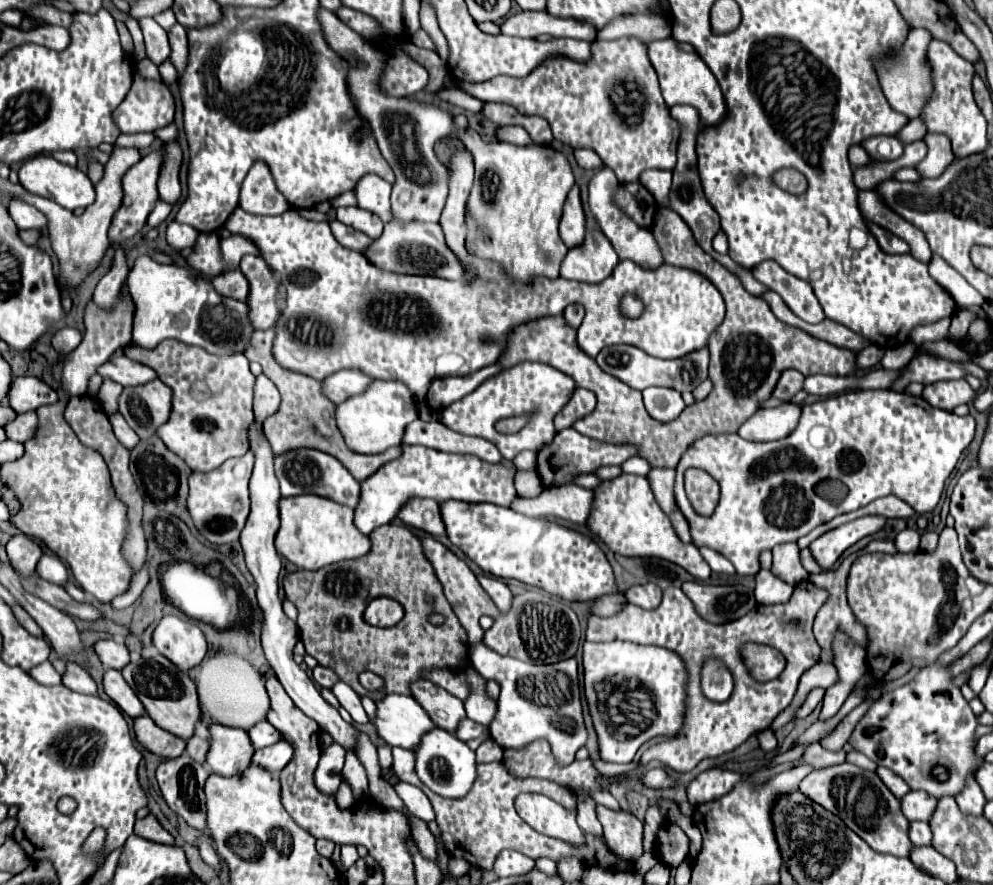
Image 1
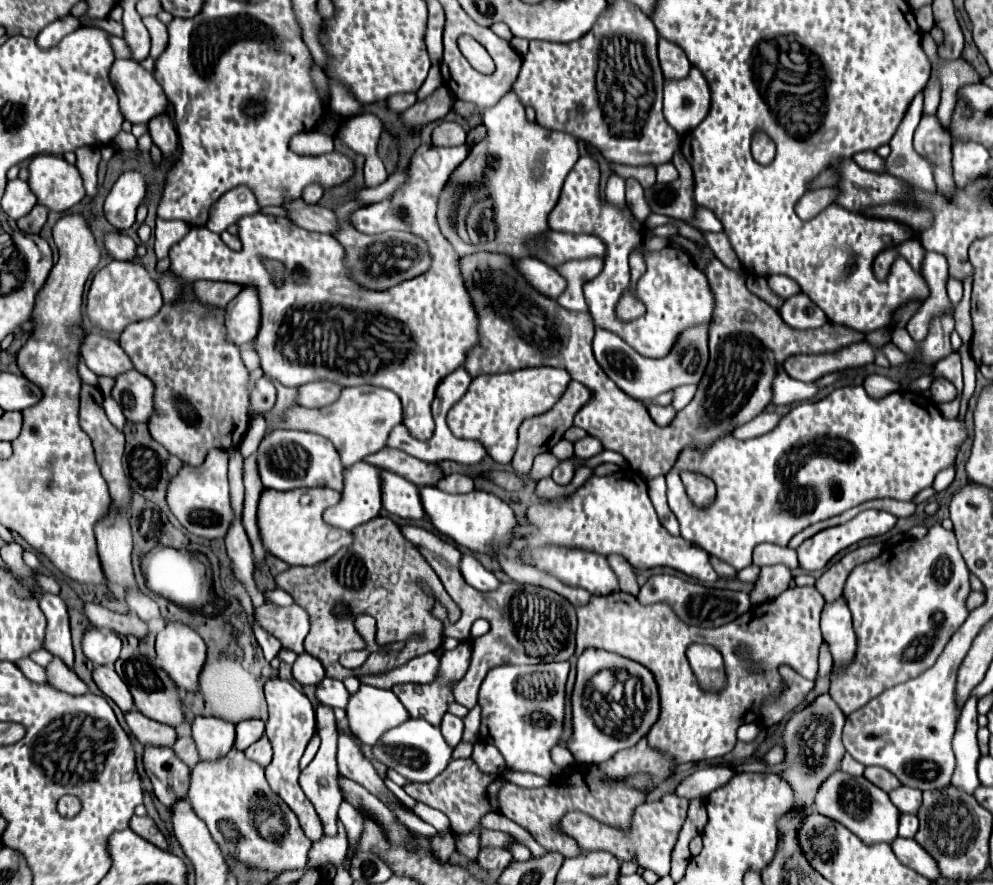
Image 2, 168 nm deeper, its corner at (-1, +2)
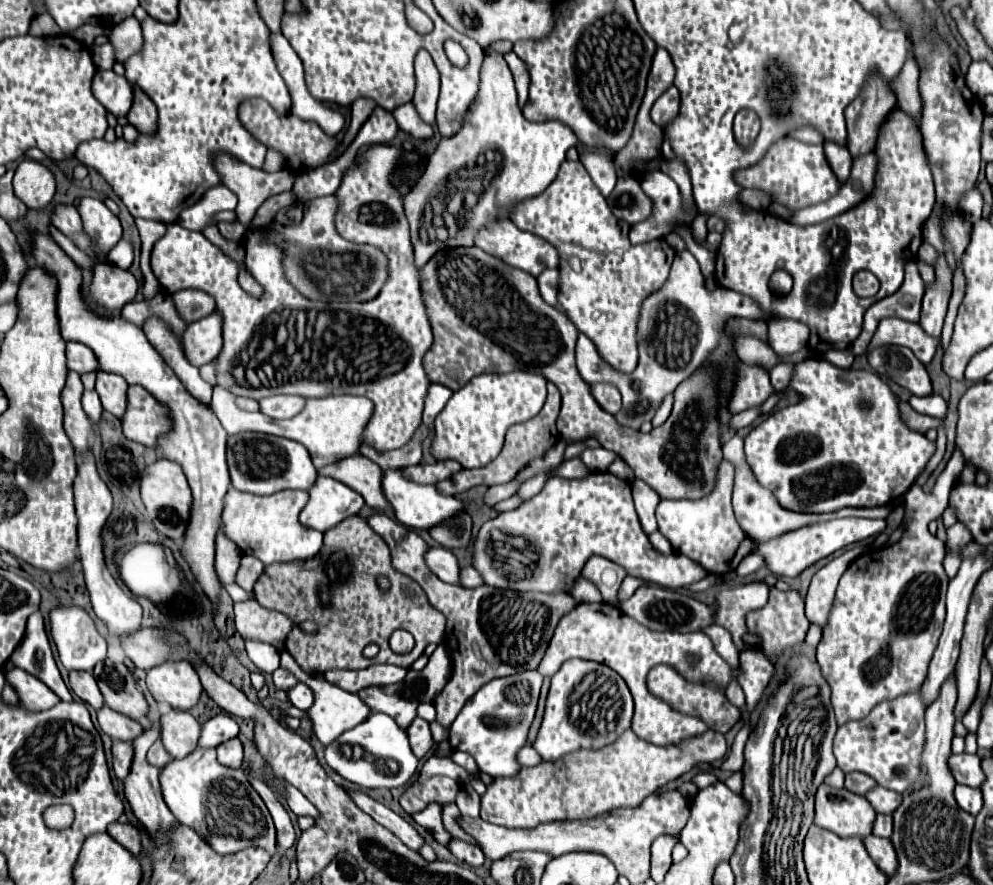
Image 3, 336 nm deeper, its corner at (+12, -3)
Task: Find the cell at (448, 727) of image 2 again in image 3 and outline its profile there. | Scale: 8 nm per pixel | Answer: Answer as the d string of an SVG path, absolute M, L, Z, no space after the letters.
M415 719L411 723L411 727L407 729L407 735L409 735L409 741L411 741L411 749L415 749L415 753L419 755L419 759L427 757L431 751L433 751L433 735L431 735L431 729L429 729L429 723L425 719Z

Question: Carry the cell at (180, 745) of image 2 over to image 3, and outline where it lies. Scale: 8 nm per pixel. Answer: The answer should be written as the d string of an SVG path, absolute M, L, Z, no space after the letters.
M155 741L155 745L151 745L151 749L149 749L149 753L147 753L147 761L149 761L151 765L163 769L169 761L173 761L173 757L165 751L165 747L163 747L161 741Z

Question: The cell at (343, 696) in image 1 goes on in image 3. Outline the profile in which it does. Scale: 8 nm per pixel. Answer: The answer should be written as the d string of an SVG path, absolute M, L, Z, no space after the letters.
M297 683L293 689L289 689L287 691L287 695L289 695L289 699L291 699L291 703L297 707L297 709L303 709L303 711L307 711L311 705L313 705L313 691L307 687L307 685L303 685L303 683Z

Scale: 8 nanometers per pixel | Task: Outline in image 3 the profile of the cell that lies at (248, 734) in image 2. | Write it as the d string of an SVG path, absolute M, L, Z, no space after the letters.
M215 715L207 723L203 723L203 737L201 737L201 747L211 749L219 747L221 743L239 737L239 725L233 717L229 715Z

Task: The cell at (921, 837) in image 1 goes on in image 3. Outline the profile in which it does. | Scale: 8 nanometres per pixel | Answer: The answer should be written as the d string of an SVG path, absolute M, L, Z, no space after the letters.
M877 815L875 825L873 825L873 835L889 839L893 833L893 817L891 815Z

